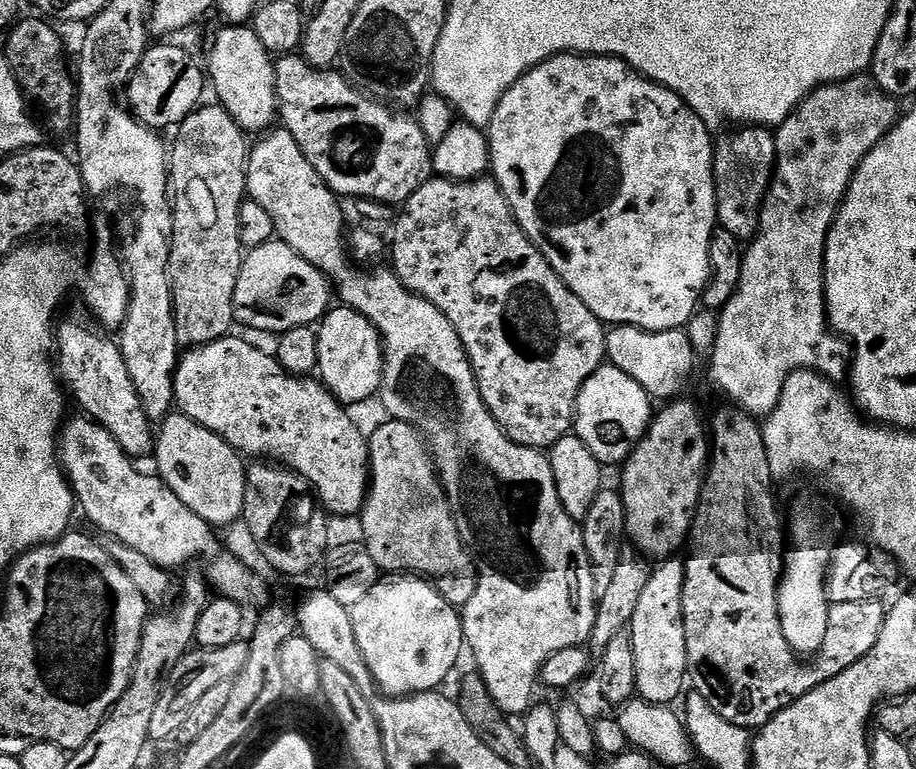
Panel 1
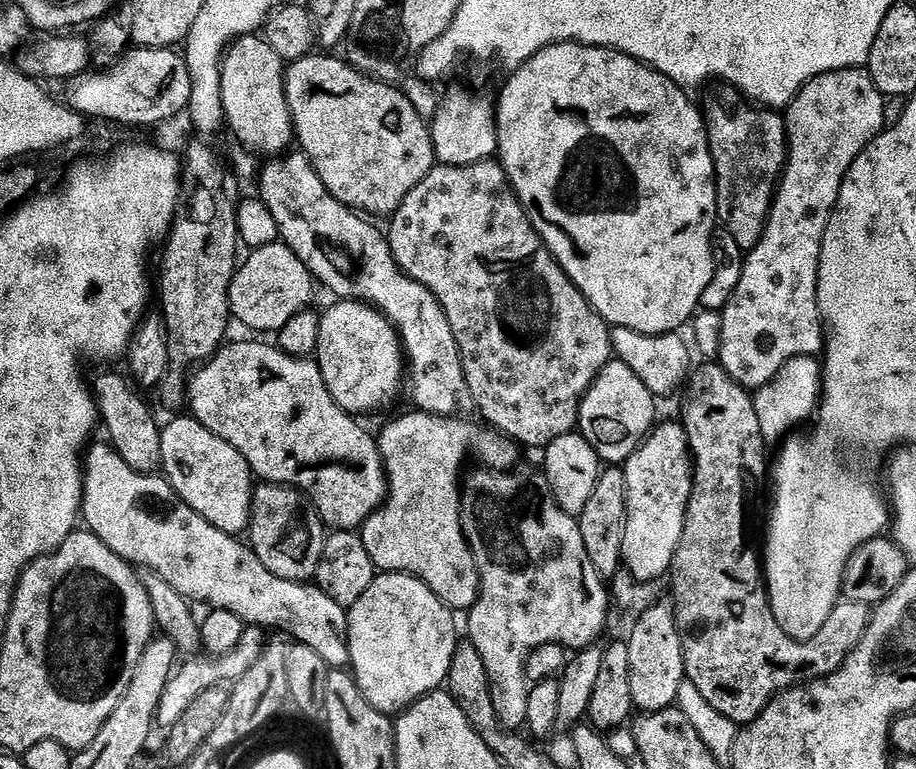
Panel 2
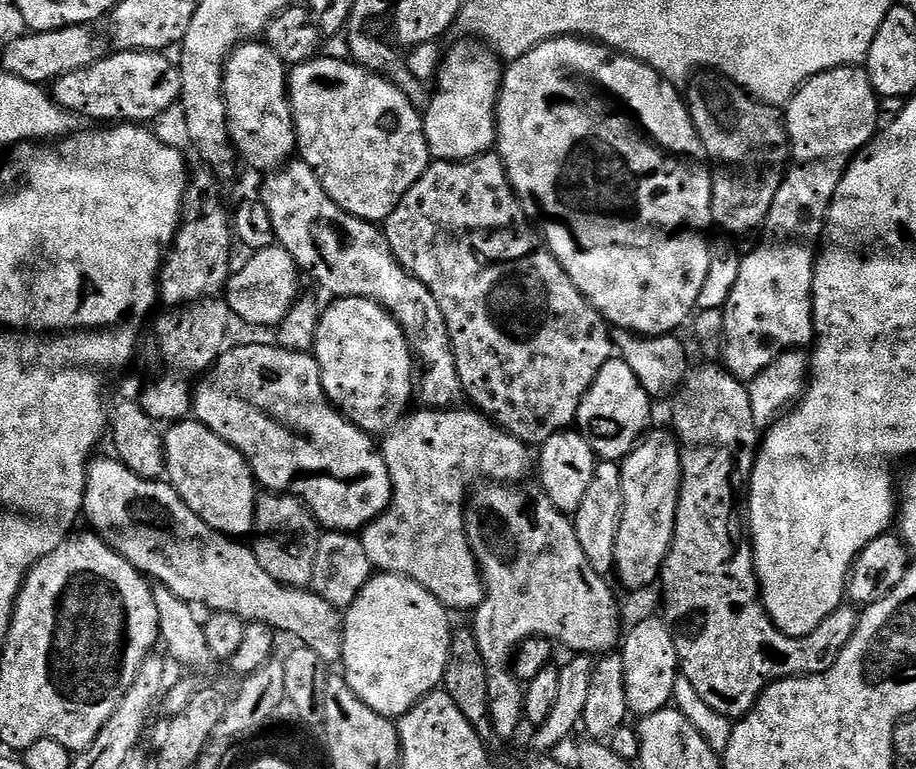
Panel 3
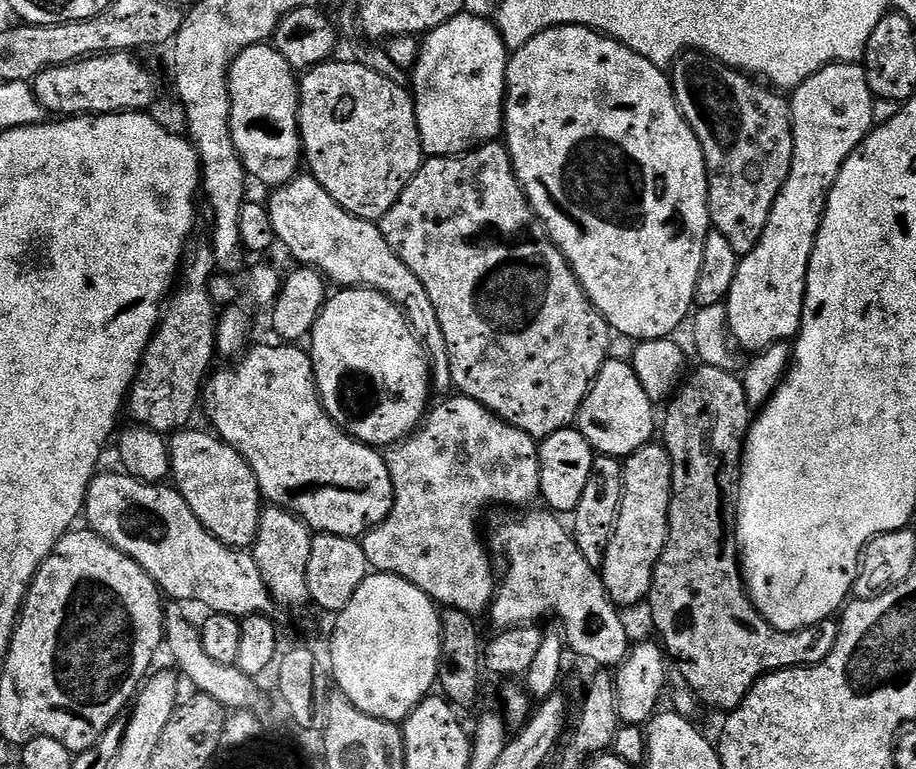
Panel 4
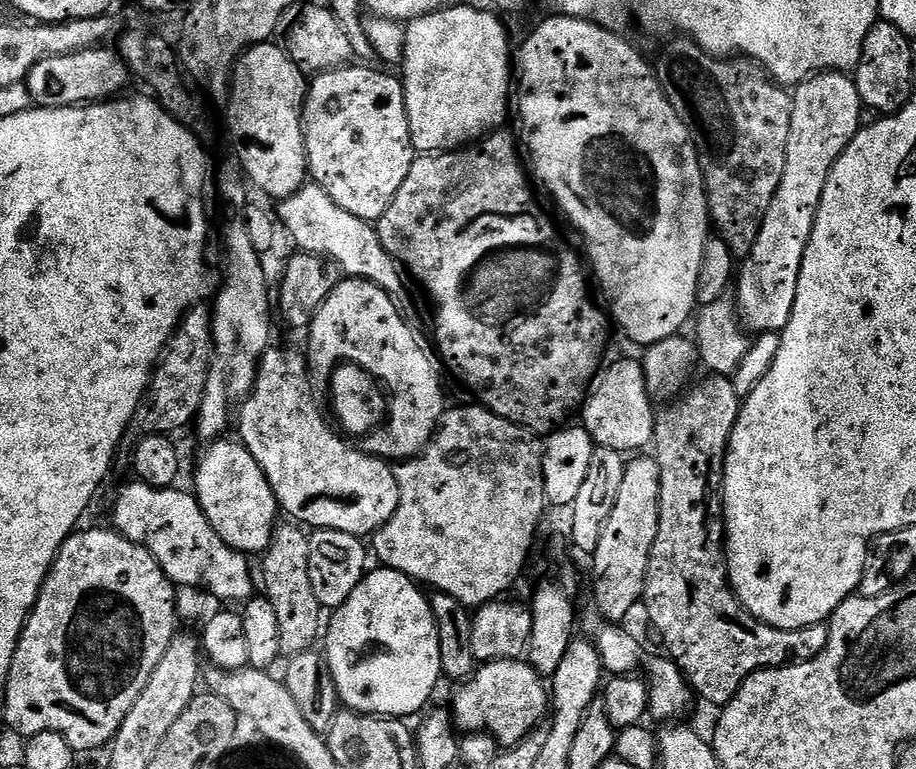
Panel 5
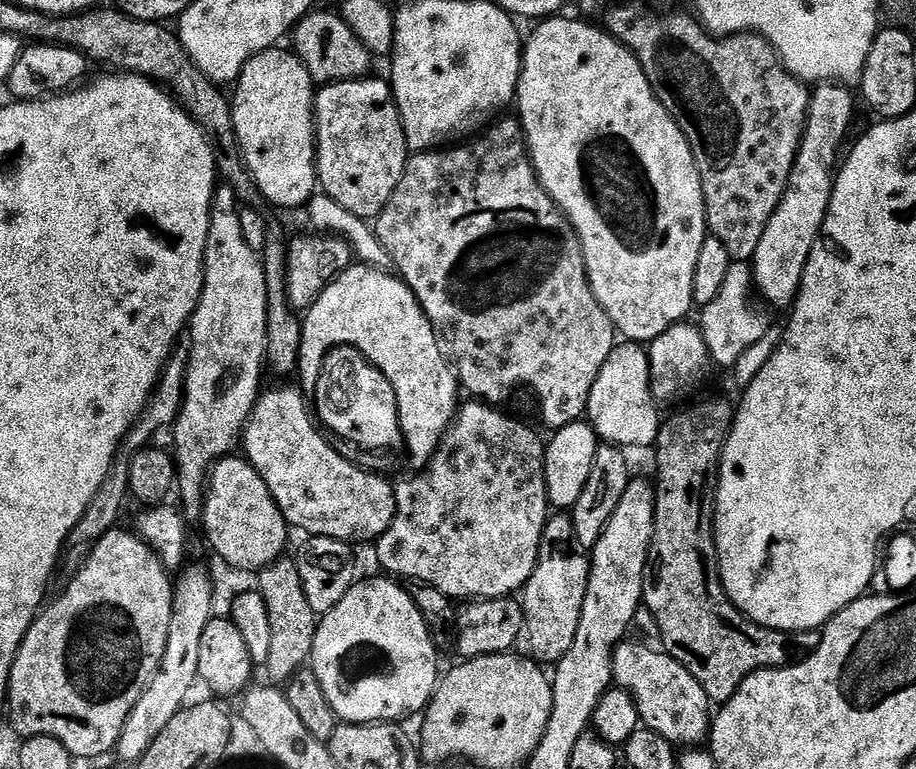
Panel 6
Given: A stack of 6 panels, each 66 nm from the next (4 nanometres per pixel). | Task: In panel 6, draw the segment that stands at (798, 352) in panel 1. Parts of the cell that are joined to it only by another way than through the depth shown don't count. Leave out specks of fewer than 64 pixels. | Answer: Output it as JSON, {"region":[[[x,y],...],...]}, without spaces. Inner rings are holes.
{"region":[[[824,82],[811,89],[804,135],[800,137],[800,149],[788,179],[788,189],[778,202],[758,242],[758,250],[750,261],[755,291],[765,305],[773,304],[776,308],[787,309],[795,301],[808,256],[820,239],[828,213],[828,198],[834,183],[836,151],[839,150],[840,143],[852,124],[852,115],[856,112],[857,97],[852,97],[848,92],[851,91],[845,85],[835,82]]]}

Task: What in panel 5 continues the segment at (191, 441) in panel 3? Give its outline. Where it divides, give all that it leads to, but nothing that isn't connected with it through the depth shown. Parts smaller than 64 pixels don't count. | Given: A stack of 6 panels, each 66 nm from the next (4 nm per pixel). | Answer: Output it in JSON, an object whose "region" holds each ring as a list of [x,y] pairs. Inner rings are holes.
{"region":[[[212,442],[207,445],[204,457],[200,460],[200,465],[196,468],[196,489],[194,495],[196,501],[200,503],[200,510],[208,520],[208,525],[216,532],[216,536],[221,542],[233,552],[241,554],[263,554],[268,548],[268,543],[272,541],[272,533],[278,527],[278,505],[276,496],[272,492],[272,487],[266,482],[258,462],[244,449],[244,445],[239,442],[233,444],[220,444],[224,442]]]}

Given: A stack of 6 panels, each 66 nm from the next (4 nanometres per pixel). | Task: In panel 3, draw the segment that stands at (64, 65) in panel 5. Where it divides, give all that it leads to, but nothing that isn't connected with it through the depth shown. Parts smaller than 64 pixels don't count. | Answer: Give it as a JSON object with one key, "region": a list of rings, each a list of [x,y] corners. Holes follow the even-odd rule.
{"region":[[[118,52],[101,55],[99,60],[82,70],[74,70],[74,74],[58,77],[51,85],[50,95],[58,107],[69,114],[75,114],[85,121],[96,122],[152,122],[155,116],[177,107],[182,90],[180,69],[175,63],[167,60],[164,52]]]}

